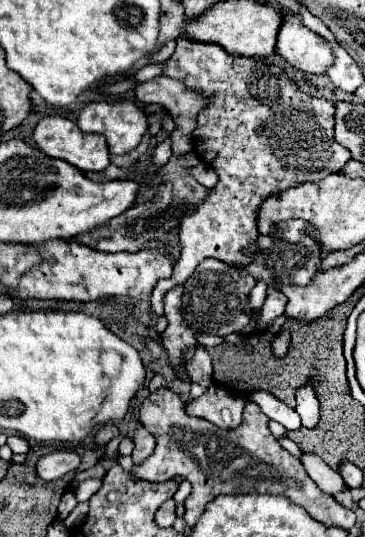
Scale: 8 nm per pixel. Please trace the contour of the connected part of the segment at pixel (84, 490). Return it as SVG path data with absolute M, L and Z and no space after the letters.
M85 480L85 482L81 482L79 486L77 486L77 500L79 502L87 502L97 490L101 488L101 480Z

